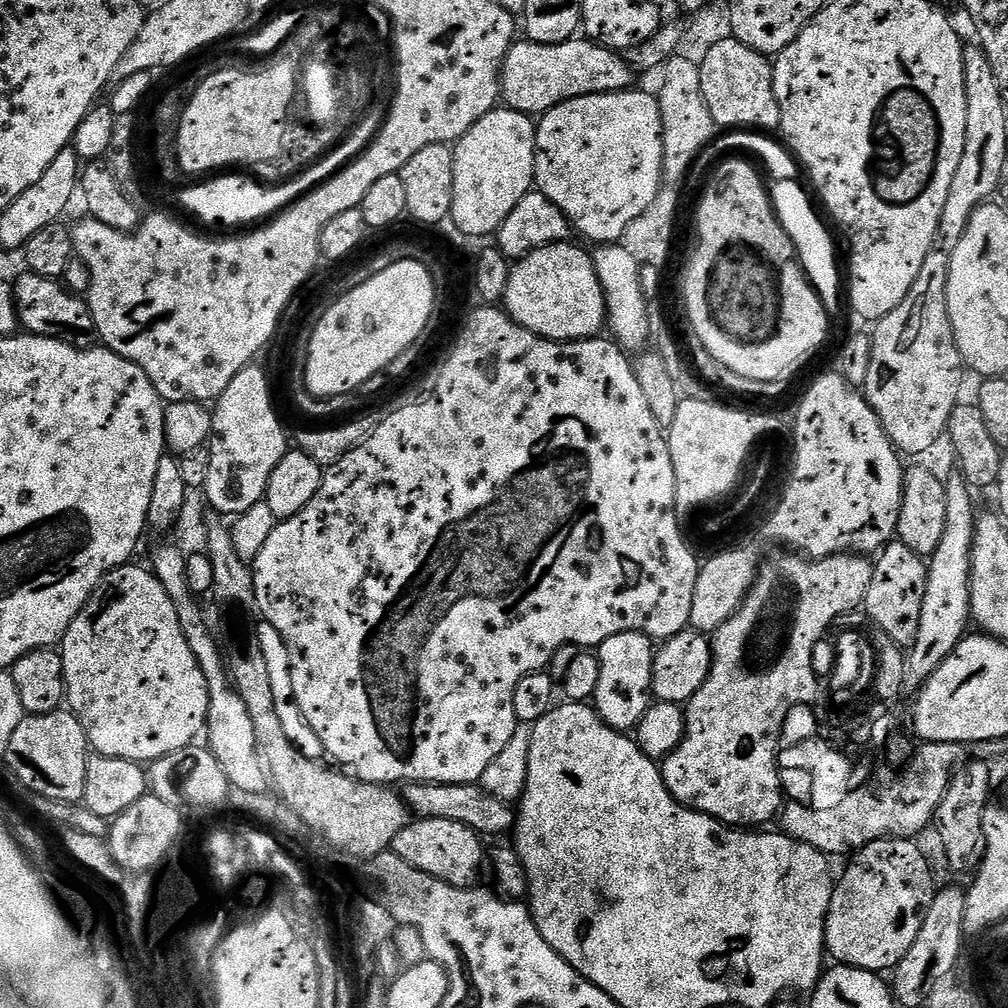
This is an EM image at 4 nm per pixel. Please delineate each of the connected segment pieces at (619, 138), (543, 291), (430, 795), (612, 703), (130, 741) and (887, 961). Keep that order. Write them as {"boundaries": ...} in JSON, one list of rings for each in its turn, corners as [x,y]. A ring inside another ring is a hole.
{"boundaries":[[[[625,90],[623,92],[603,92],[570,98],[539,117],[536,124],[536,178],[534,181],[538,191],[545,195],[565,215],[571,227],[581,232],[588,240],[593,240],[593,245],[615,244],[624,239],[627,227],[639,215],[642,215],[648,206],[654,202],[664,180],[664,131],[662,130],[662,114],[660,102],[655,95],[648,92]]],[[[572,242],[548,244],[544,248],[534,249],[532,252],[528,252],[525,256],[517,259],[515,263],[511,265],[508,273],[508,285],[504,291],[504,298],[502,301],[503,307],[506,309],[509,316],[511,316],[514,322],[521,324],[526,330],[530,330],[534,334],[538,334],[542,338],[547,340],[586,340],[589,338],[596,338],[601,335],[601,330],[605,327],[607,314],[606,302],[604,301],[602,286],[599,285],[598,274],[595,273],[595,267],[592,264],[593,257],[588,252],[584,253],[582,249],[575,248]]],[[[408,782],[403,785],[404,803],[417,817],[446,818],[446,822],[462,822],[468,828],[479,832],[481,837],[504,836],[516,826],[516,812],[513,805],[506,800],[494,798],[479,783],[475,784],[422,784]]],[[[641,632],[614,634],[600,644],[598,655],[600,673],[594,707],[604,719],[605,724],[609,724],[617,732],[627,733],[635,729],[642,714],[646,714],[646,710],[654,702],[652,694],[653,641]]],[[[129,562],[123,568],[115,568],[114,571],[108,573],[104,577],[104,581],[94,590],[94,594],[88,599],[84,609],[80,611],[78,618],[74,618],[74,622],[70,622],[59,653],[66,682],[67,707],[72,715],[78,718],[93,753],[110,758],[133,760],[135,764],[148,766],[153,760],[160,760],[164,756],[189,747],[195,741],[192,739],[199,732],[201,735],[205,731],[208,722],[206,678],[202,678],[202,670],[198,666],[194,654],[190,654],[190,646],[186,646],[186,634],[182,634],[182,626],[178,622],[178,614],[174,610],[174,602],[170,598],[170,594],[166,594],[162,582],[158,582],[158,578],[147,567],[139,568],[136,562]]],[[[912,838],[875,840],[859,849],[849,859],[853,860],[848,869],[841,876],[839,873],[832,889],[828,916],[824,919],[824,946],[827,955],[831,959],[833,956],[837,965],[884,974],[887,968],[888,971],[895,969],[902,958],[906,958],[906,950],[914,946],[914,938],[918,938],[918,930],[922,930],[922,922],[934,895],[932,868],[916,843]]]]}

